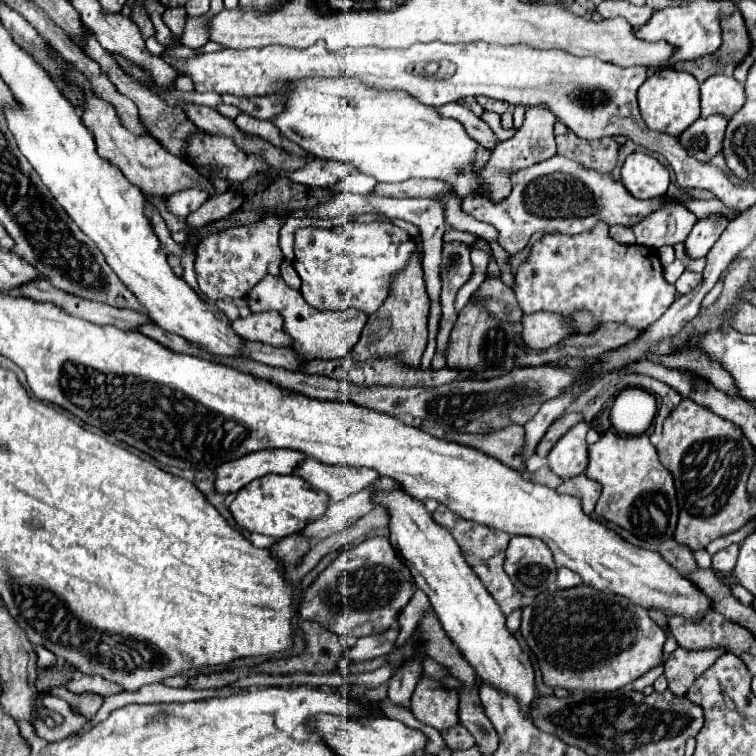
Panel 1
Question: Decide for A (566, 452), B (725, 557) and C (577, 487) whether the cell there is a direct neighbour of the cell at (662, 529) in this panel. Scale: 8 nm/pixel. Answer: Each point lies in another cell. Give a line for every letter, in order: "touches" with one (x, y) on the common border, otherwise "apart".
A: touches (588, 459)
B: apart
C: touches (600, 486)

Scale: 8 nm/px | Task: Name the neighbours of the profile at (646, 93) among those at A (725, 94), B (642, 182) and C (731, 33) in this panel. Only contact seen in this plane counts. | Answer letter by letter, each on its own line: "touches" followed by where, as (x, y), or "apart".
A: touches (700, 99)
B: apart
C: touches (686, 71)

